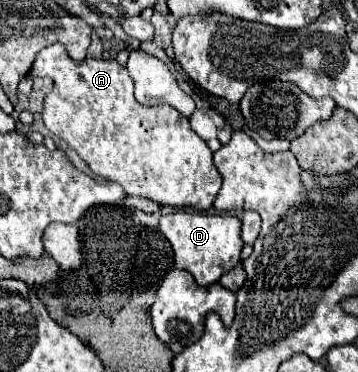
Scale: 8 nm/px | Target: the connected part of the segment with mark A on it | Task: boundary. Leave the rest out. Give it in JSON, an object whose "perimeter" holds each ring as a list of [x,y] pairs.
{"perimeter":[[[54,43],[38,53],[34,61],[34,75],[52,77],[54,81],[52,91],[44,99],[42,119],[46,129],[54,137],[66,141],[88,163],[94,175],[122,185],[126,195],[142,197],[162,207],[194,207],[198,211],[212,207],[218,189],[222,187],[222,175],[212,163],[212,151],[192,131],[188,119],[182,117],[174,107],[146,107],[138,103],[132,95],[130,75],[116,59],[86,57],[82,63],[76,63],[66,53],[64,45]]]}

